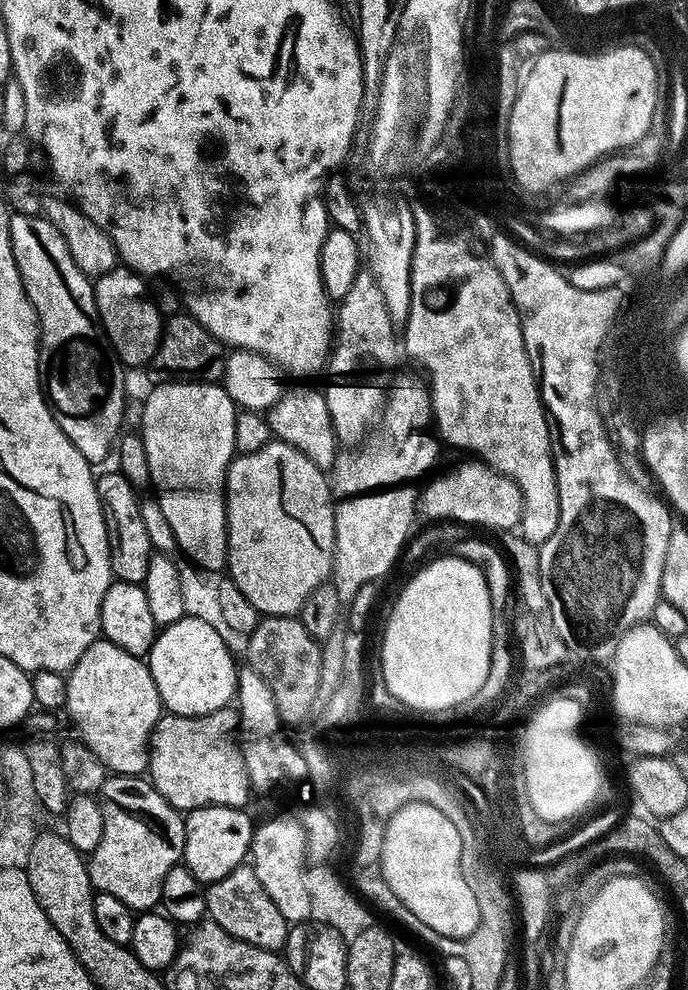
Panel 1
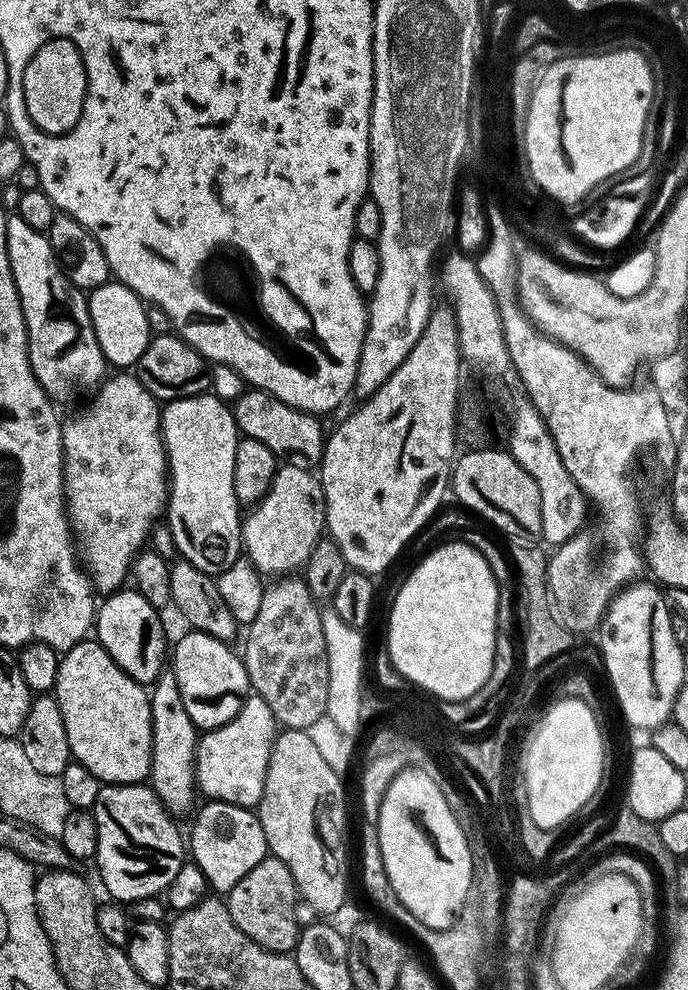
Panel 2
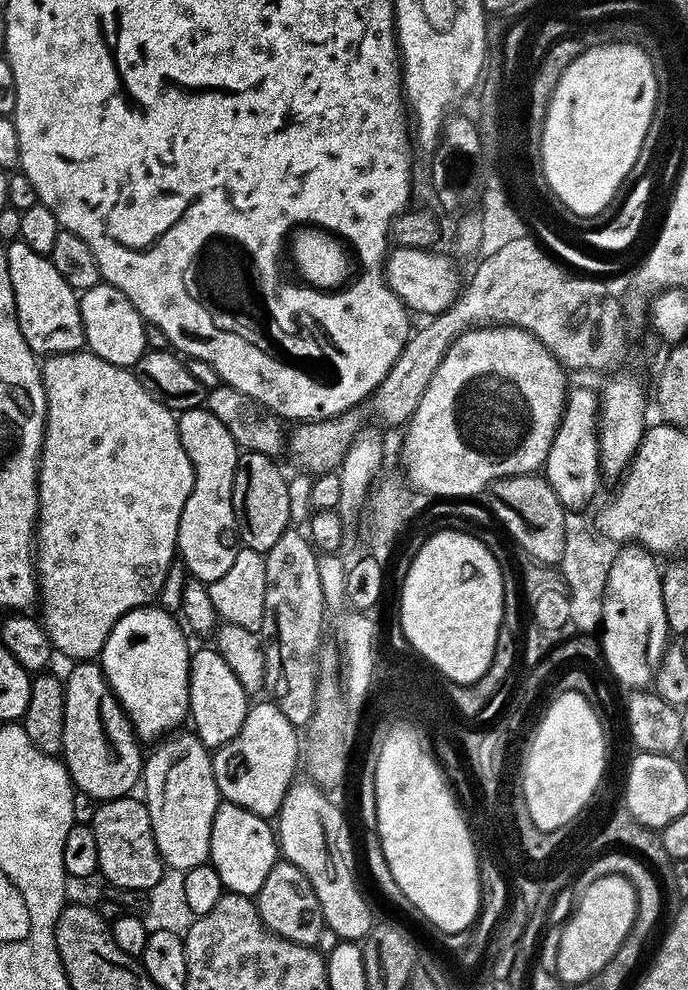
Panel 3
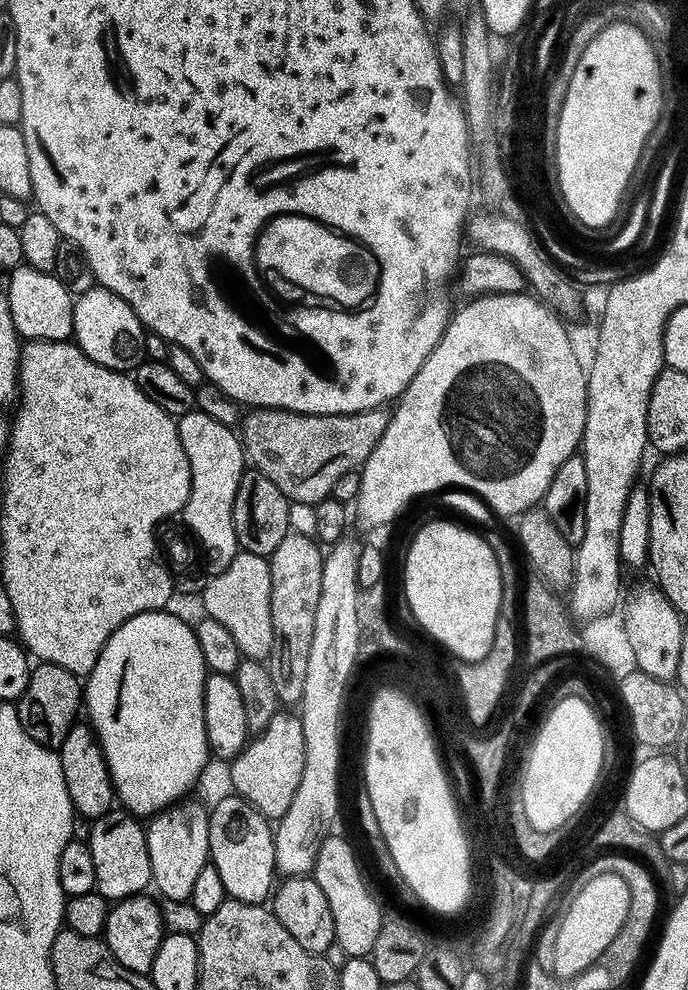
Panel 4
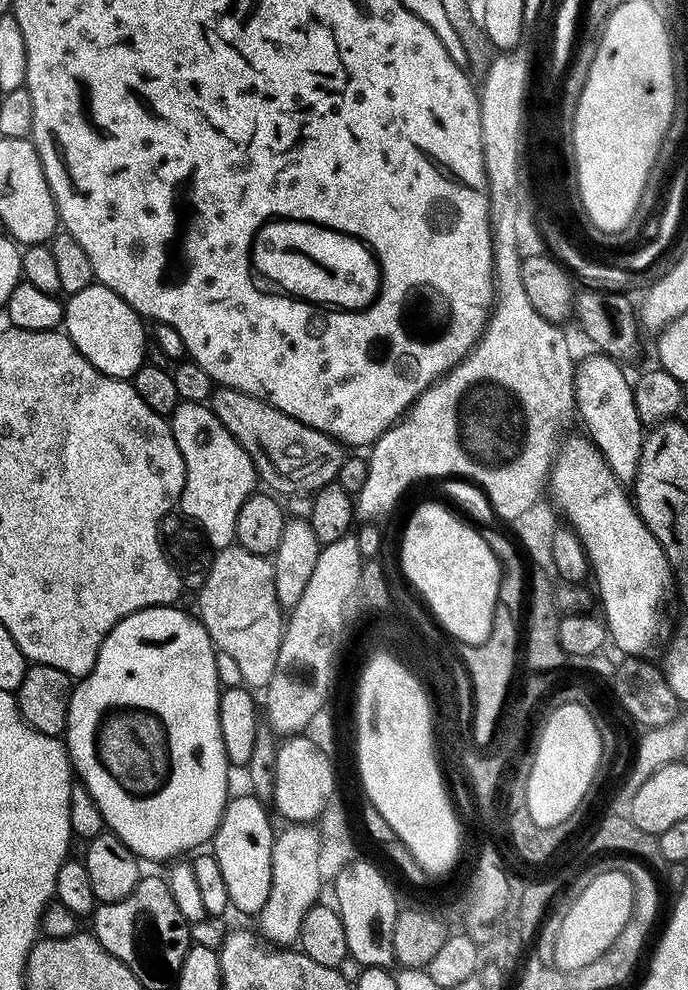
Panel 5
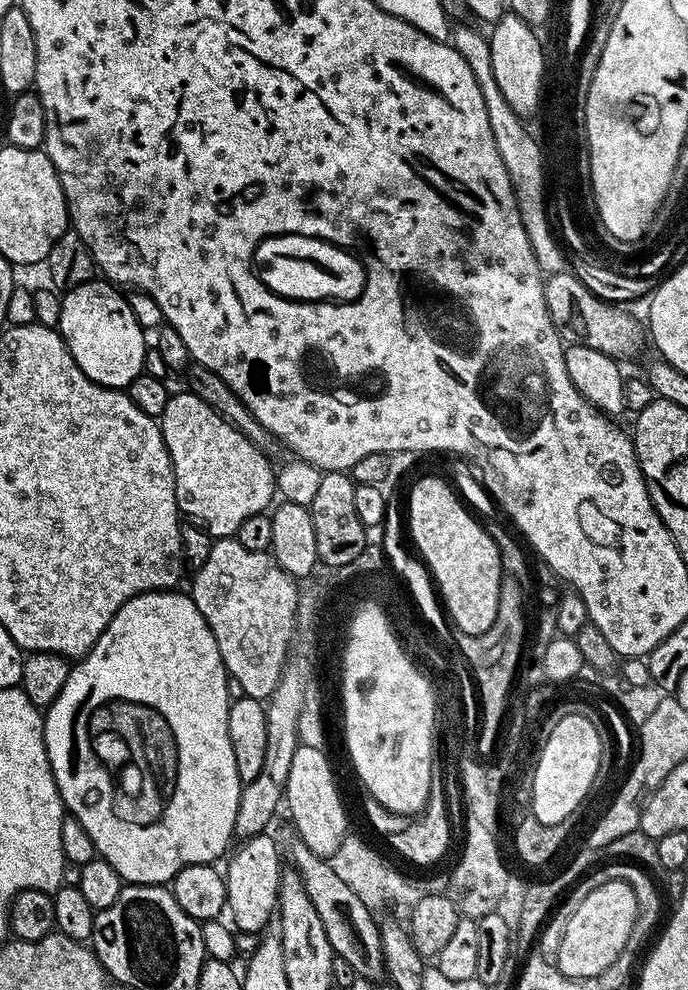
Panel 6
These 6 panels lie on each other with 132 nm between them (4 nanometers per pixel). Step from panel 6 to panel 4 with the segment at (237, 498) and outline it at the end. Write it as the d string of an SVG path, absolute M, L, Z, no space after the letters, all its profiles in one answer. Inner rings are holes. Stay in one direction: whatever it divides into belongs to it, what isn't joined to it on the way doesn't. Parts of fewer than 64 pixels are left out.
M195 410L179 417L176 429L182 438L182 450L186 450L192 475L190 494L184 504L182 519L202 553L202 564L207 575L214 577L222 574L226 566L230 566L238 551L234 528L234 502L235 495L238 494L239 480L246 469L244 445L229 425L214 422L214 418Z

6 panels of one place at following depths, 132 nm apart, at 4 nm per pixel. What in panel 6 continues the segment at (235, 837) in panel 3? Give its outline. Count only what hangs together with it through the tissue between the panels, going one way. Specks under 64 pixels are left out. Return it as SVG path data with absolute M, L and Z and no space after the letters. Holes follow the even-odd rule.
M256 834L248 840L236 853L231 853L232 861L228 864L226 879L228 882L227 911L232 911L232 920L241 932L260 934L265 931L268 923L273 923L277 915L279 902L280 878L280 852L276 849L274 841L268 834Z

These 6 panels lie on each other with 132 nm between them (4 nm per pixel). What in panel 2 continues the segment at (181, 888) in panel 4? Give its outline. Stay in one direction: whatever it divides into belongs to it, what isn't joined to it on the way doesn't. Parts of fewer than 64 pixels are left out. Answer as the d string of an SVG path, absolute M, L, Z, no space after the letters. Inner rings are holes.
M166 666L154 681L149 693L151 702L152 722L152 752L149 781L156 796L163 802L165 808L179 814L189 808L195 787L196 746L198 743L198 729L186 713L185 703L182 702L181 692L178 690L177 676L171 667Z

